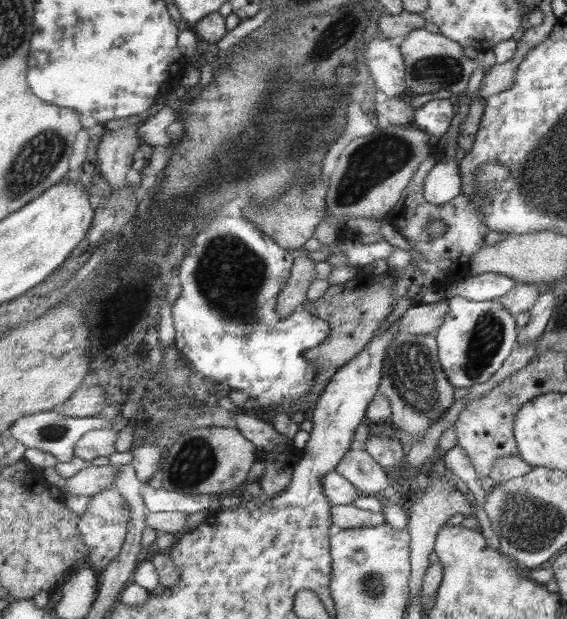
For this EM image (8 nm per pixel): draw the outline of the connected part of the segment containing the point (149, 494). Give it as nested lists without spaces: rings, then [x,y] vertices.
[[[149,485],[143,490],[142,502],[148,513],[179,512],[185,515],[193,512],[207,510],[209,507],[209,495],[181,495],[169,492],[161,487],[152,488]]]

